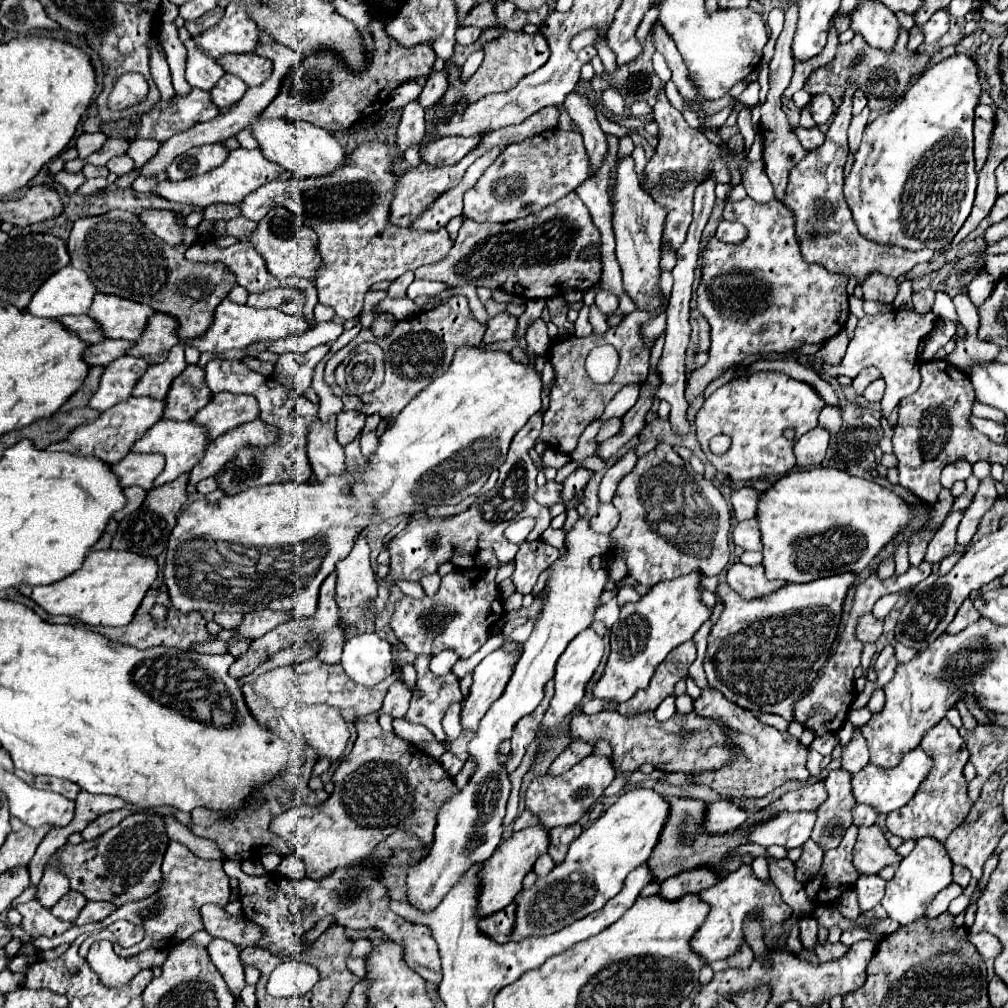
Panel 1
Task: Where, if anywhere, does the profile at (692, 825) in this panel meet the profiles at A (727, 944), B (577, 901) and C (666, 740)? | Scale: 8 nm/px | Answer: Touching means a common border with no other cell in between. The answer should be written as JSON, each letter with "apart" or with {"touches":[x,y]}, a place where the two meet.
{"A":{"touches":[735,869]},"B":{"touches":[662,827]},"C":"apart"}

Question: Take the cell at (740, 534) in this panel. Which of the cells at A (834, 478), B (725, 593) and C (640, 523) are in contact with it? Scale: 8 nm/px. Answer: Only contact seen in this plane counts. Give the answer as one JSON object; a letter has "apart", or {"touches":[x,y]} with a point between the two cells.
{"A":{"touches":[759,533]},"B":"apart","C":{"touches":[729,536]}}

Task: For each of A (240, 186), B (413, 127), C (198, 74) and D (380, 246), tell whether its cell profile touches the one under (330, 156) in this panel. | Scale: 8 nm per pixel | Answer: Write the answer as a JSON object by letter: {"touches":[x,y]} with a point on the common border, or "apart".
{"A":{"touches":[270,160]},"B":"apart","C":"apart","D":{"touches":[320,175]}}

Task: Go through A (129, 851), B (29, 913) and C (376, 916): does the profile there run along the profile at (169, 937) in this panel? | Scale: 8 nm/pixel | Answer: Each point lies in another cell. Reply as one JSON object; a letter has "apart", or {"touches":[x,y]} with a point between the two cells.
{"A":{"touches":[159,885]},"B":{"touches":[53,936]},"C":{"touches":[224,870]}}

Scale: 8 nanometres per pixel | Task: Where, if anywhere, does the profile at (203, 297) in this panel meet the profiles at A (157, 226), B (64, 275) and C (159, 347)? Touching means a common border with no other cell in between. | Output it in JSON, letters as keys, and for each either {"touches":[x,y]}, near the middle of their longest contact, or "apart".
{"A":{"touches":[157,235]},"B":{"touches":[86,275]},"C":{"touches":[173,318]}}

